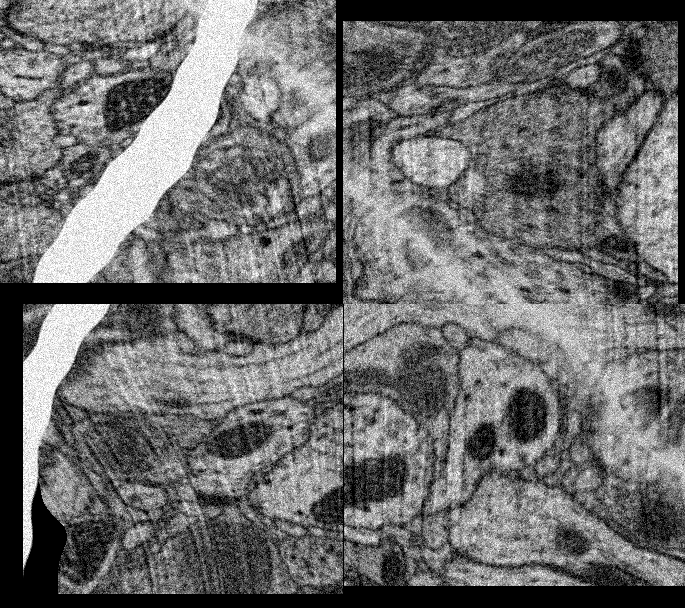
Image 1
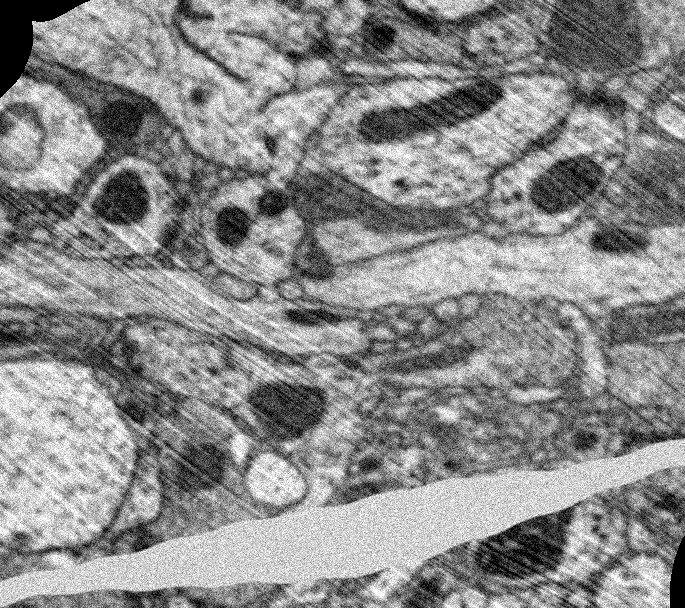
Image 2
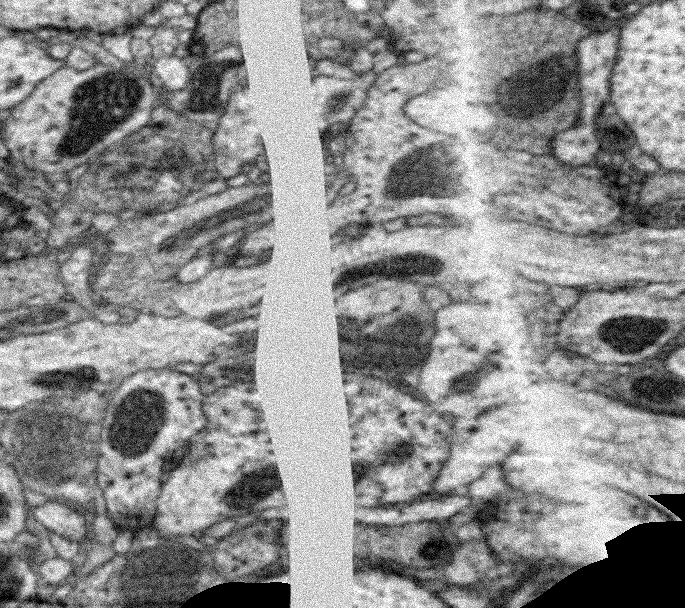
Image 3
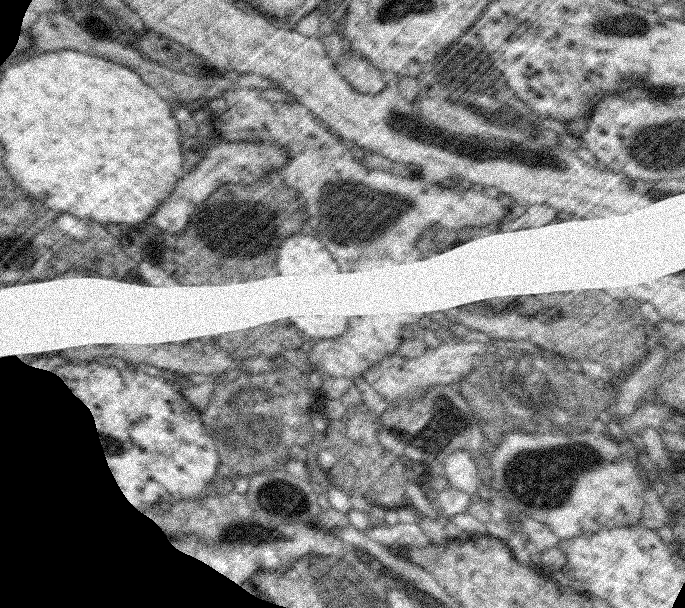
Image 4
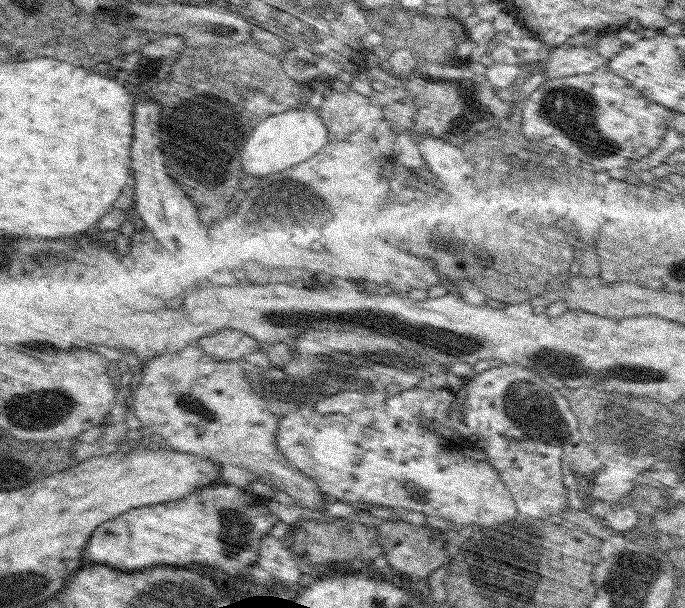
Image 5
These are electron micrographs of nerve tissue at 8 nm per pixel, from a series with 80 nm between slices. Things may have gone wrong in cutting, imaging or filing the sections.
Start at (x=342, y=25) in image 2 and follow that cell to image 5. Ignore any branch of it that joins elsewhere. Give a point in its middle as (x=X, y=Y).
(x=274, y=558)

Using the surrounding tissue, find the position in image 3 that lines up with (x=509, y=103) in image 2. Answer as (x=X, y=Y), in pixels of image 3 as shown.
(x=213, y=489)

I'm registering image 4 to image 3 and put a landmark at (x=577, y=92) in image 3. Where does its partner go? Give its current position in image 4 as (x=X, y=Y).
(x=203, y=203)

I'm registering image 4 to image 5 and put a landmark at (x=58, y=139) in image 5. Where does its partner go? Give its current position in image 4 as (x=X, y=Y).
(x=102, y=151)

